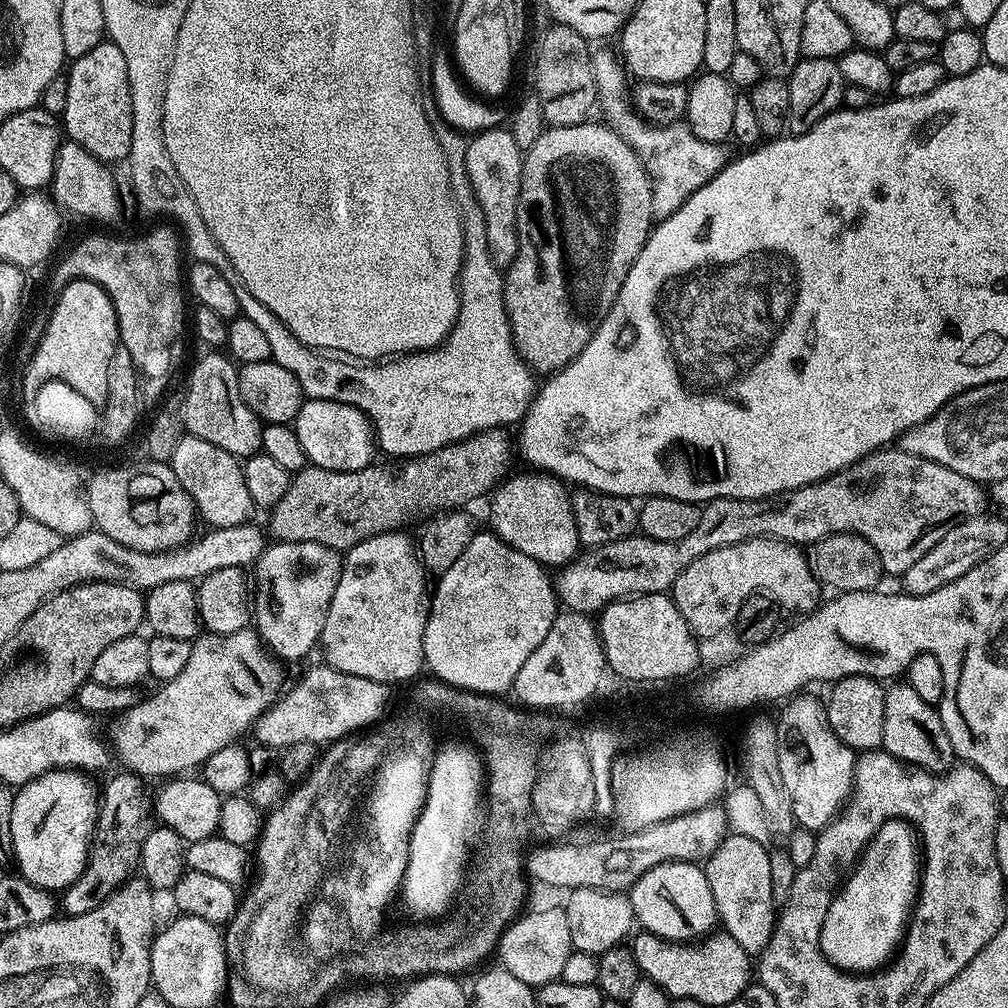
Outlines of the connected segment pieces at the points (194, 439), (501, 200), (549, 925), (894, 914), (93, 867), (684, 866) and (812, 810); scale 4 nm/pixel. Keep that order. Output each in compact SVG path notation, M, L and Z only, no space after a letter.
M181 435L178 446L174 446L170 466L186 494L190 494L195 502L199 519L203 523L205 520L212 528L225 528L247 524L253 519L254 505L250 490L246 490L241 461L226 454L222 446L214 446L214 442L206 442L197 436Z
M499 126L475 133L466 144L466 174L472 187L472 195L479 215L484 215L483 243L488 245L488 252L512 252L518 250L518 242L512 244L516 235L516 209L520 197L520 165L522 149L514 142L511 131Z
M557 906L518 915L501 934L498 957L504 970L528 985L539 986L560 979L562 966L573 950L566 914L563 907Z
M903 818L887 820L826 910L820 949L828 963L849 974L871 974L883 969L901 947L921 879L922 848L916 828Z
M120 770L102 788L100 817L96 819L96 832L92 835L88 862L81 876L62 892L62 908L67 915L77 916L94 910L127 880L133 879L139 869L142 842L146 842L146 834L154 826L154 804L144 784L145 781L136 773Z
M671 860L665 864L654 866L638 878L638 882L630 889L635 923L643 931L652 932L663 940L675 940L677 942L692 942L697 938L703 938L717 927L716 907L714 906L714 894L710 894L710 882L706 882L706 874L699 863L686 860Z
M797 694L783 705L780 716L775 717L777 728L778 769L782 772L782 784L793 803L793 818L801 828L819 830L836 819L852 791L852 775L856 769L857 753L848 748L834 734L828 721L828 709L823 699L815 700L808 694Z

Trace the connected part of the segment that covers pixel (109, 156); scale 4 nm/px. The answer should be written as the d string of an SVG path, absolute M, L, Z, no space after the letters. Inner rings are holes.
M101 42L94 46L94 50L90 50L90 54L82 54L78 59L71 61L66 75L68 89L62 128L67 139L73 144L80 144L91 156L96 156L102 161L127 161L134 118L130 106L126 58L122 58L122 50L118 50L118 46L111 42Z

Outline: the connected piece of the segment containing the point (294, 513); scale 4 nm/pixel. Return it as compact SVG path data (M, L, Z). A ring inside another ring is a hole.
M488 428L487 430L476 432L472 436L468 436L465 440L460 440L457 443L448 444L445 447L439 448L436 451L430 451L426 455L409 457L403 464L401 469L394 469L393 463L384 462L388 464L379 464L379 462L373 462L364 467L360 471L334 471L326 470L325 467L318 467L316 465L305 465L302 471L295 473L291 480L290 486L286 490L286 494L282 496L281 502L278 502L273 509L271 509L270 516L272 516L272 530L275 534L273 536L279 541L298 541L298 542L318 542L320 545L324 545L327 548L334 549L339 552L347 552L353 548L360 541L366 541L371 537L376 536L378 533L399 531L406 528L406 525L416 520L426 520L436 515L439 512L451 511L457 508L465 507L466 503L474 498L480 497L485 493L487 495L506 475L510 464L510 458L514 456L514 444L510 442L510 436L507 433L507 429L501 428Z

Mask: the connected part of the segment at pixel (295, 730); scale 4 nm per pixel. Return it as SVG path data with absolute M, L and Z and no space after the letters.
M320 662L317 668L310 669L286 692L272 707L264 711L264 715L254 725L257 738L264 744L270 744L275 750L289 748L294 742L303 740L324 746L331 740L340 740L343 736L358 731L359 728L368 730L379 725L386 716L384 711L388 708L390 688L382 680L358 678L354 674L331 668L327 662Z

